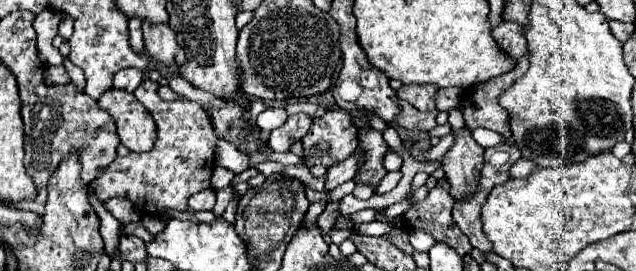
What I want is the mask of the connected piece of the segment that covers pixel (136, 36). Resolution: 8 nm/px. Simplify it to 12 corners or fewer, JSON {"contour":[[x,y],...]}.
{"contour":[[130,19],[130,47],[144,51],[142,19]]}

